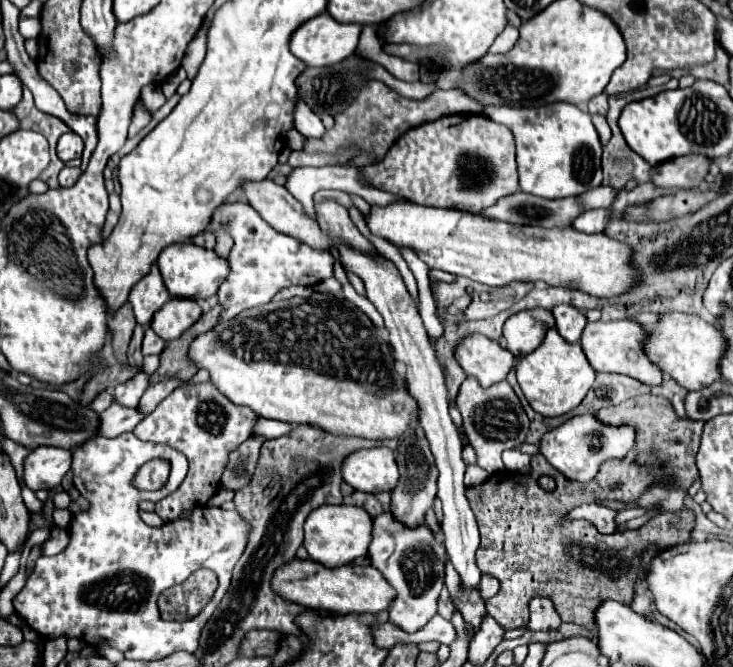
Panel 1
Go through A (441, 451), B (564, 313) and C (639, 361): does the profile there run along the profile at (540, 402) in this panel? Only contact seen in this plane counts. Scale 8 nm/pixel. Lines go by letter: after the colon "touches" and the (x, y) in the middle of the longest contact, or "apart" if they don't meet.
A: apart
B: touches (564, 338)
C: touches (586, 358)

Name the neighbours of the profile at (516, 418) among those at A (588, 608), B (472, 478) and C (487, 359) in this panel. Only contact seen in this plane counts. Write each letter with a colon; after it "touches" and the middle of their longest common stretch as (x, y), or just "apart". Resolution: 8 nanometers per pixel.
A: touches (496, 472)
B: touches (482, 468)
C: touches (482, 384)

